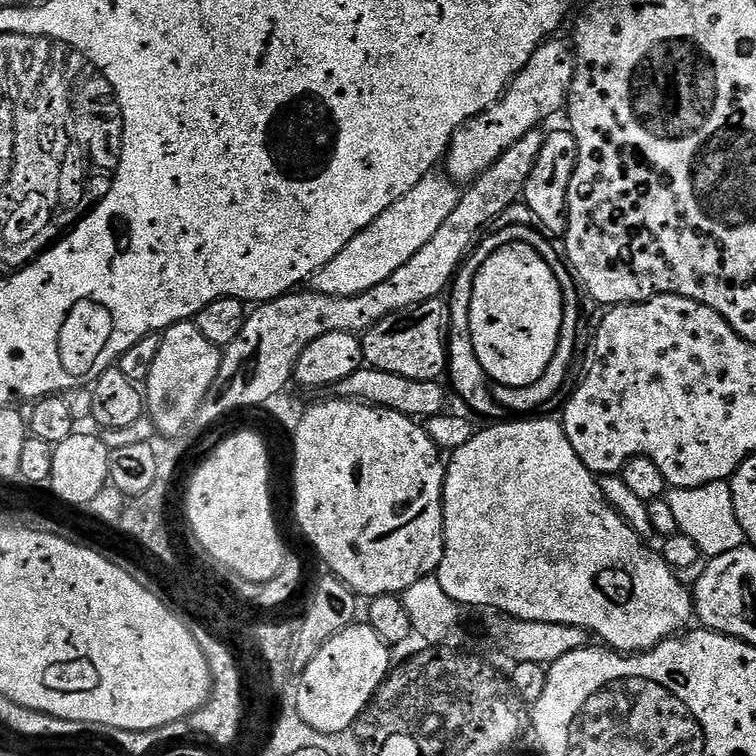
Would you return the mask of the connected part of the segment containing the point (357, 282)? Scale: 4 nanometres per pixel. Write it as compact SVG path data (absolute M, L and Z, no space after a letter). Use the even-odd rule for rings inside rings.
M429 174L410 190L394 206L390 206L366 230L359 232L354 239L347 244L342 250L342 254L334 254L322 270L318 270L312 277L310 284L315 291L326 296L357 296L374 286L378 282L386 282L398 266L406 266L430 238L434 238L434 233L450 218L454 206L458 206L460 201L461 189L457 181L449 178L447 175Z

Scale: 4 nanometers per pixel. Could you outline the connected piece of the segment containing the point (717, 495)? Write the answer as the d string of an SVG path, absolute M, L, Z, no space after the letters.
M719 480L697 488L672 488L666 499L680 527L679 535L690 538L698 546L701 557L730 554L730 550L745 547L744 531L742 526L738 526L738 516L734 514L734 498L729 481Z

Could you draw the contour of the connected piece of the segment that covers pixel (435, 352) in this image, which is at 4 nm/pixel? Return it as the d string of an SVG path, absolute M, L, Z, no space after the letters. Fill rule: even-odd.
M437 298L382 318L382 322L363 333L365 365L386 370L386 374L402 374L402 378L439 381L448 366L448 317L447 303Z

